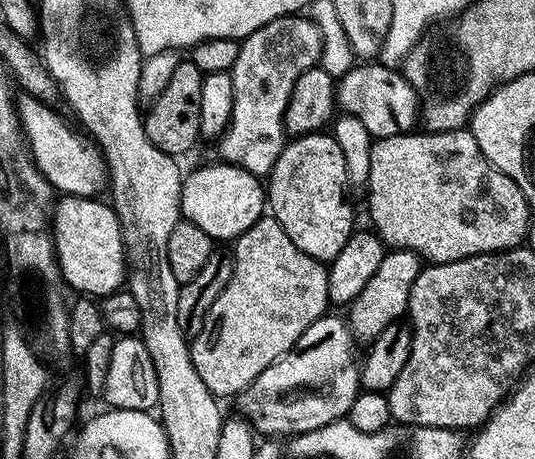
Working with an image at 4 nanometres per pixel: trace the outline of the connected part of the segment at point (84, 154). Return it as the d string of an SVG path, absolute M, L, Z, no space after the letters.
M21 94L18 99L19 121L31 161L44 175L53 190L61 196L96 197L110 183L108 162L104 153L87 134L71 127L45 100Z

